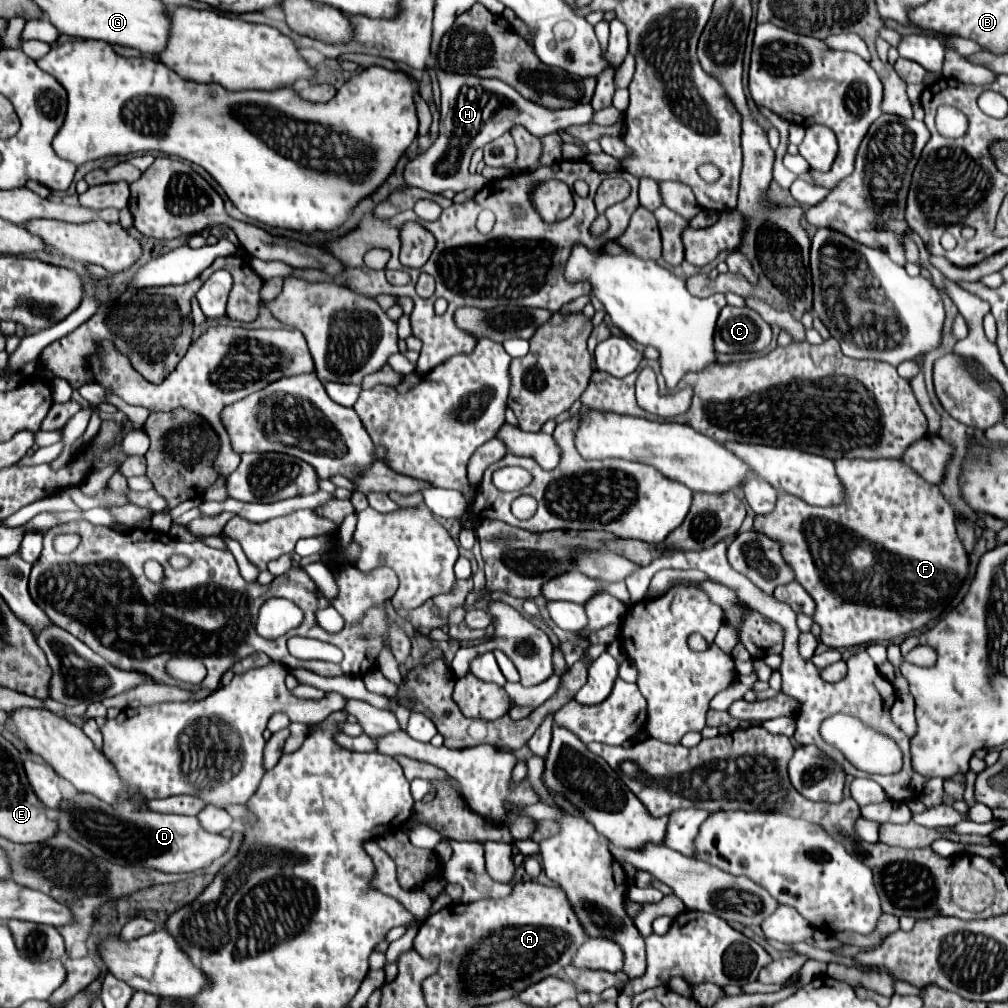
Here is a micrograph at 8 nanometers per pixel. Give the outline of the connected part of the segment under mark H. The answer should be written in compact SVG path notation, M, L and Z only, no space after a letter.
M440 73L438 83L442 91L440 135L432 143L432 147L422 155L418 155L416 159L412 159L404 171L404 179L408 185L426 189L428 193L442 193L446 189L466 189L466 185L470 185L472 189L482 187L484 185L482 177L472 177L468 171L472 153L484 147L486 143L498 139L500 135L510 133L512 127L516 125L522 125L536 137L544 137L548 133L556 133L570 125L592 123L594 117L590 105L576 105L576 109L554 111L530 99L524 99L516 89L496 79Z

